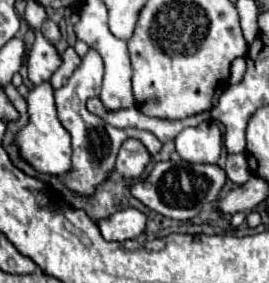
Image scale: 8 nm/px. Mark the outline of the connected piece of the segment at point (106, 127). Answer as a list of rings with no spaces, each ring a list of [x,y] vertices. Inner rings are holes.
[[[89,50],[81,64],[75,68],[75,72],[71,74],[71,78],[67,80],[65,86],[61,86],[59,90],[55,90],[55,102],[57,102],[57,114],[59,114],[59,122],[63,124],[63,128],[71,134],[73,140],[73,170],[63,176],[67,188],[89,196],[91,192],[95,192],[95,188],[109,178],[109,174],[113,172],[115,166],[115,156],[119,146],[123,144],[123,140],[127,138],[137,138],[141,140],[147,150],[151,154],[157,154],[161,150],[161,140],[147,130],[139,130],[139,128],[115,128],[111,124],[107,124],[105,120],[101,120],[95,114],[89,114],[89,110],[85,108],[85,102],[93,96],[99,96],[101,91],[101,80],[104,75],[104,63],[99,56],[99,52]]]

